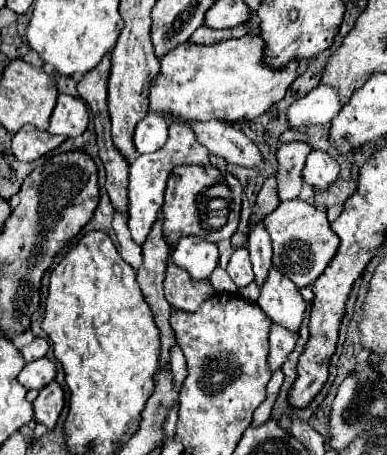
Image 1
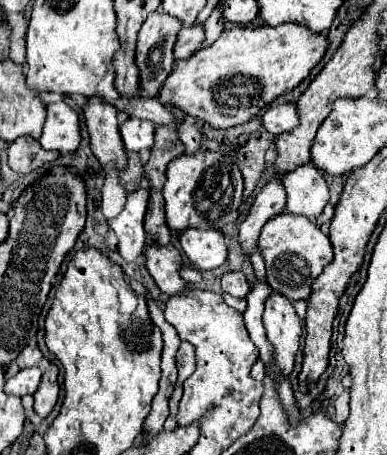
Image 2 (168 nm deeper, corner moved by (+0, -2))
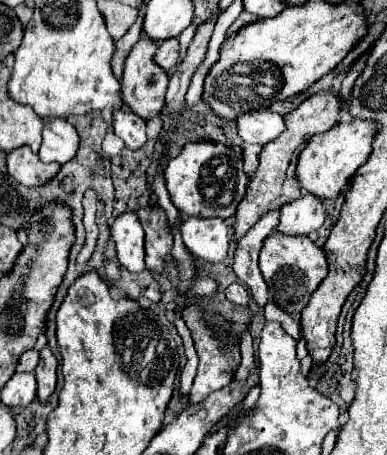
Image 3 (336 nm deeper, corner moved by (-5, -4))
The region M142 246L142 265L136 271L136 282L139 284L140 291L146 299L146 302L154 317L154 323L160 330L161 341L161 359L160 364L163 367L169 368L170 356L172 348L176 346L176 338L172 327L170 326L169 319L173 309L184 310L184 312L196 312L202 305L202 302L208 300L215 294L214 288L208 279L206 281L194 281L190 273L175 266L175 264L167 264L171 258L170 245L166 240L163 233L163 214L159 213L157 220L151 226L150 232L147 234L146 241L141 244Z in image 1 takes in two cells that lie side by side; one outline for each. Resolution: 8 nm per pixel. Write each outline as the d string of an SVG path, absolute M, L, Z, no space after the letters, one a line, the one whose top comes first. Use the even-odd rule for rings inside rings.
M159 213L157 220L151 226L150 232L147 234L146 241L141 244L142 246L142 265L136 271L136 282L139 284L140 291L146 299L146 302L154 317L154 323L156 327L160 330L160 341L161 341L161 359L160 364L163 367L169 368L170 356L172 348L176 346L176 338L172 327L170 326L169 319L171 313L173 312L172 306L168 304L163 292L163 281L165 276L165 270L167 267L167 262L171 258L170 245L166 240L163 233L163 214Z
M167 264L163 281L163 292L168 304L175 310L196 312L202 302L215 294L214 288L208 279L194 281L190 273L175 266Z

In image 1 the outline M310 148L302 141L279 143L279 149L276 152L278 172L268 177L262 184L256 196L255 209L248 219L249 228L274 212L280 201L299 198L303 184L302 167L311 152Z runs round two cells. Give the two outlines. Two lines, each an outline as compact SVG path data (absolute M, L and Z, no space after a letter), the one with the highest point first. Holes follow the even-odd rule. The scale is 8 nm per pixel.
M302 141L281 144L276 152L278 172L276 172L276 192L281 201L299 198L302 190L302 167L306 163L311 147Z
M276 175L268 177L264 184L262 184L262 188L260 188L260 192L256 196L255 209L248 219L249 228L263 221L263 218L271 214L271 212L274 212L278 204L280 204L281 200L278 198L276 186L278 186Z

